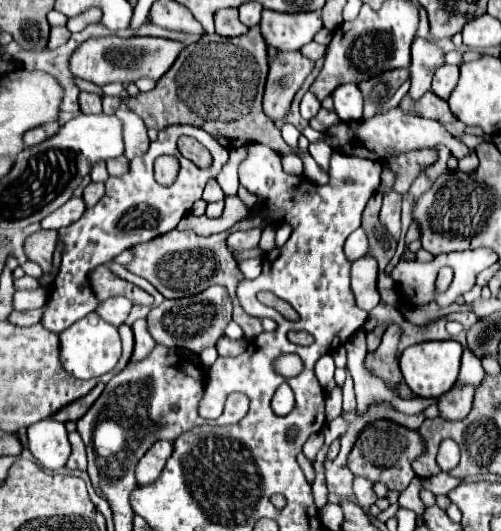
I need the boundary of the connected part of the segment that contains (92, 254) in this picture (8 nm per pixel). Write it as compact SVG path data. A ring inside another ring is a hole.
M170 125L158 133L158 139L150 143L150 149L134 157L130 161L130 171L120 175L120 177L108 177L106 179L106 193L104 197L90 209L84 211L84 215L72 223L70 227L64 227L58 231L60 245L64 247L62 251L62 267L60 273L54 279L50 297L44 305L44 313L40 323L52 331L52 333L62 333L88 313L96 311L100 301L90 285L90 271L110 263L114 257L118 257L122 251L152 241L172 229L180 223L180 219L190 213L192 205L202 197L202 189L210 177L216 177L224 163L228 161L228 151L218 145L206 131L192 127L192 125ZM182 135L192 135L196 141L200 141L210 153L212 153L212 165L208 169L196 167L192 161L184 159L178 151L178 137ZM160 155L176 155L180 159L180 173L176 181L168 187L162 187L154 181L154 159Z

